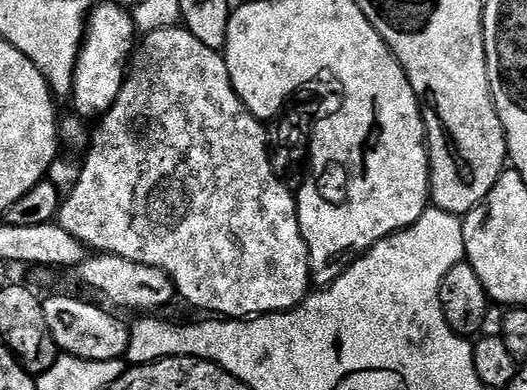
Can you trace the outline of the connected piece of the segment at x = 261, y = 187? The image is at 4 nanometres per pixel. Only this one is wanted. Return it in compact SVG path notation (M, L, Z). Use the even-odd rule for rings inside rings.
M184 27L145 34L133 54L126 81L122 84L116 103L101 118L99 125L102 126L95 133L93 130L82 174L79 175L74 190L65 194L56 218L57 224L68 231L68 235L80 239L87 250L120 255L124 259L132 259L132 263L144 263L148 267L160 267L174 280L177 296L181 300L183 297L188 304L203 309L206 312L203 314L206 315L217 315L222 319L263 317L265 313L285 313L287 309L295 309L306 300L312 289L310 256L304 243L304 235L300 231L298 202L295 194L278 178L272 167L267 126L253 117L236 95L232 79L228 75L226 58L219 50L204 47L204 43L200 43L200 39L196 39L196 35L192 35Z

